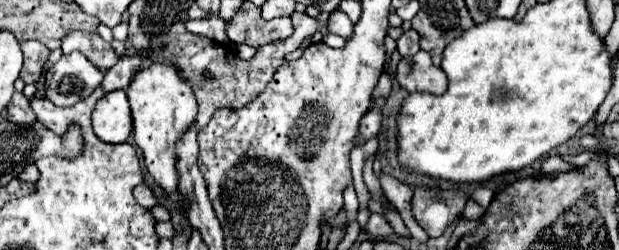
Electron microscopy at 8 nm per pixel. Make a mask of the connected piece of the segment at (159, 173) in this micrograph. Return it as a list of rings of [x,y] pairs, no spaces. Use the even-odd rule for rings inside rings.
[[[148,62],[148,66],[134,74],[126,94],[132,106],[134,140],[144,154],[144,162],[150,176],[168,192],[170,200],[184,208],[182,196],[178,194],[178,176],[174,170],[176,162],[174,148],[176,140],[196,120],[198,114],[198,104],[190,84],[182,80],[180,72],[176,72],[176,66],[172,62]]]

